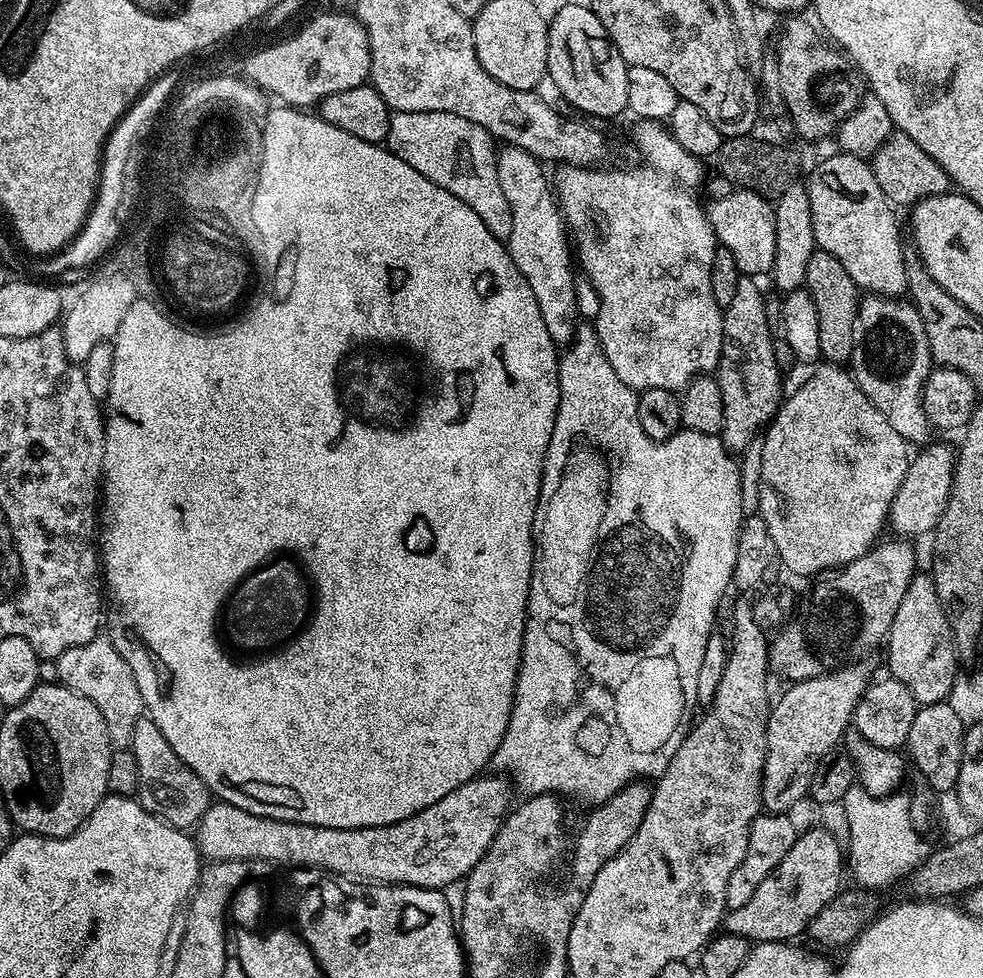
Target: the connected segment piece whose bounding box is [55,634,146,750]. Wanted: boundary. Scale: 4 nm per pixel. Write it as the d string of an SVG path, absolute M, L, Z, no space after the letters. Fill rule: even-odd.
M97 634L90 642L66 650L55 660L60 675L59 683L82 694L82 698L90 698L90 702L98 706L98 714L102 714L102 722L106 722L106 734L113 749L131 749L134 725L145 715L146 709L138 682L130 666L126 666L126 658L118 654L111 639L107 635Z

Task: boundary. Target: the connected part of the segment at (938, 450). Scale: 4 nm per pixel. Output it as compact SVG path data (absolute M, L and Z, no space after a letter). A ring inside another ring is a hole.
M932 442L917 452L920 453L909 459L908 472L902 478L902 486L898 486L898 494L888 512L887 523L900 538L927 537L935 533L936 523L942 518L942 510L946 510L946 502L950 498L952 475L956 469L956 452L944 444Z

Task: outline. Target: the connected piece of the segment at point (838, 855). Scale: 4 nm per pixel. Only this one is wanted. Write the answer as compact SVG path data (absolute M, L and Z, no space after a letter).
M817 826L807 831L801 831L797 835L794 846L790 846L790 854L778 862L776 869L770 874L766 874L766 879L758 885L758 890L754 890L754 895L746 906L738 906L731 909L725 915L722 924L729 933L744 936L749 942L759 942L762 944L775 944L777 942L792 942L796 935L807 933L808 924L816 914L831 899L835 898L842 891L840 884L840 863L843 865L846 860L842 851L842 844L836 841L836 836L832 832L827 832L827 827Z

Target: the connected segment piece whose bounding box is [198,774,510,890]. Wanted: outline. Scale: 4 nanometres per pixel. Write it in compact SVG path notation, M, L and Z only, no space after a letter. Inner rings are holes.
M481 774L476 779L466 782L462 786L458 786L458 790L450 790L450 794L446 794L446 798L442 798L438 802L434 802L434 806L426 806L426 810L422 810L418 814L414 814L410 818L406 818L402 822L394 822L388 824L384 828L323 828L322 826L310 826L309 824L299 824L298 822L290 822L289 820L275 820L269 816L259 816L258 814L250 814L246 810L242 810L233 804L223 802L209 803L204 819L198 825L198 847L209 861L217 860L266 860L277 866L285 866L284 864L296 864L292 866L303 866L308 870L320 870L316 868L325 868L325 873L331 874L333 877L348 876L352 882L371 882L374 884L411 884L414 888L435 888L437 890L447 889L447 884L463 881L468 871L474 867L482 858L482 854L486 854L486 850L490 846L490 842L494 842L494 838L498 834L501 824L504 823L509 811L508 804L508 788L509 785L501 779L499 775Z

